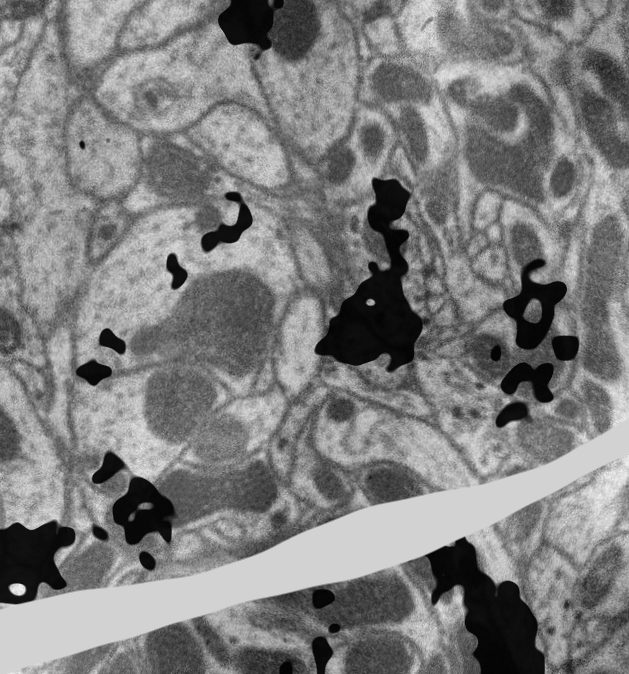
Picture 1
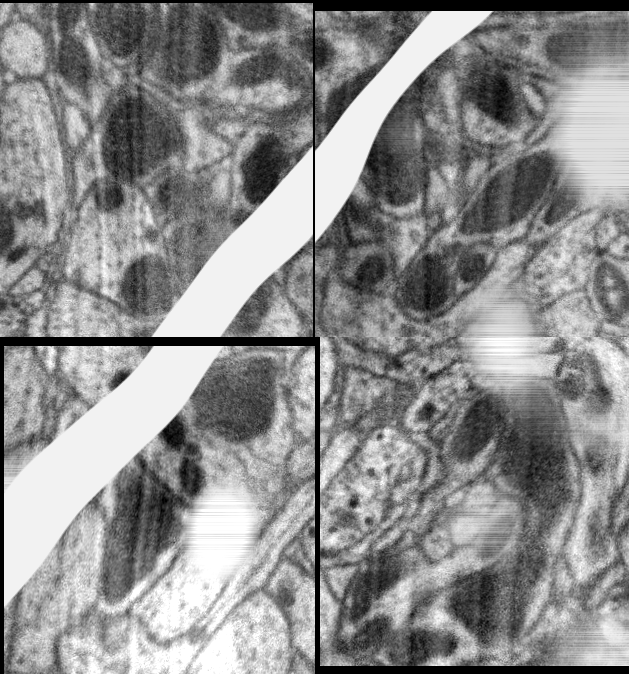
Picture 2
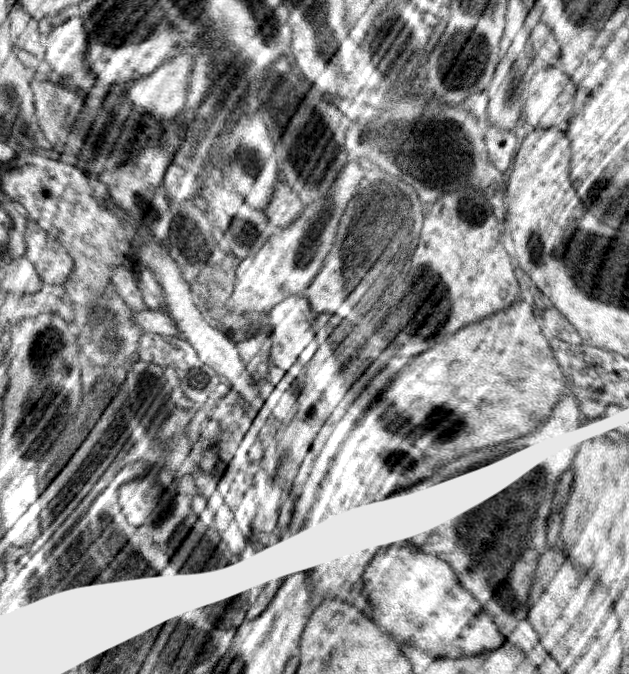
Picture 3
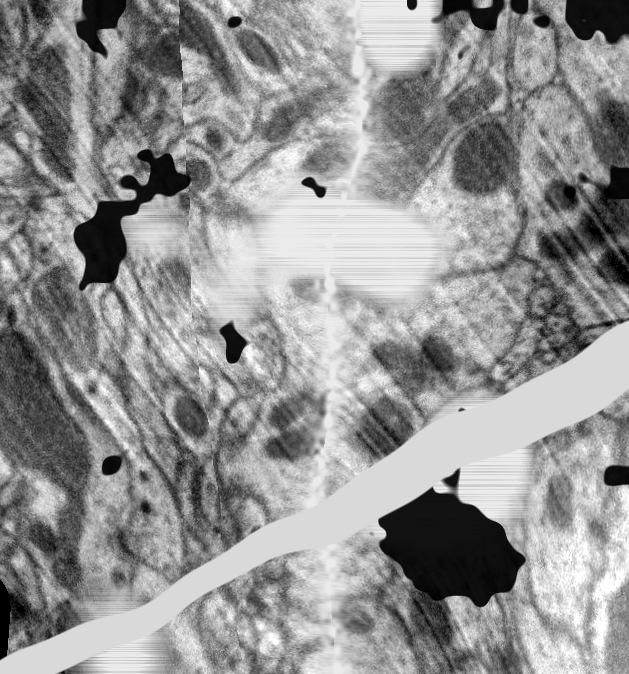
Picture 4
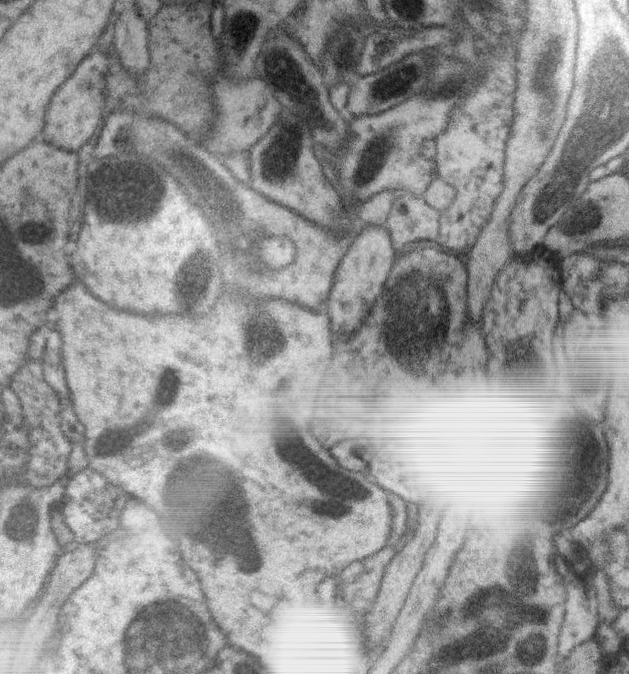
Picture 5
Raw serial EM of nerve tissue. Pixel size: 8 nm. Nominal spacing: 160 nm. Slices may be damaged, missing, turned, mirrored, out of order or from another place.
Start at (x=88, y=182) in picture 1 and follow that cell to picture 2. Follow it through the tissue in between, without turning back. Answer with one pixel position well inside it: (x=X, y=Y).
(x=62, y=582)

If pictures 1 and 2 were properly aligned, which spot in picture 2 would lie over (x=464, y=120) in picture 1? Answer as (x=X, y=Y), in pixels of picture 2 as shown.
(x=399, y=625)

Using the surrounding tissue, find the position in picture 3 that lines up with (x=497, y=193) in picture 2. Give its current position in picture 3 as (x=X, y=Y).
(x=104, y=127)

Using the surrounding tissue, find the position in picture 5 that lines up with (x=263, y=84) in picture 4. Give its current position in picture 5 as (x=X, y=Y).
(x=361, y=124)

